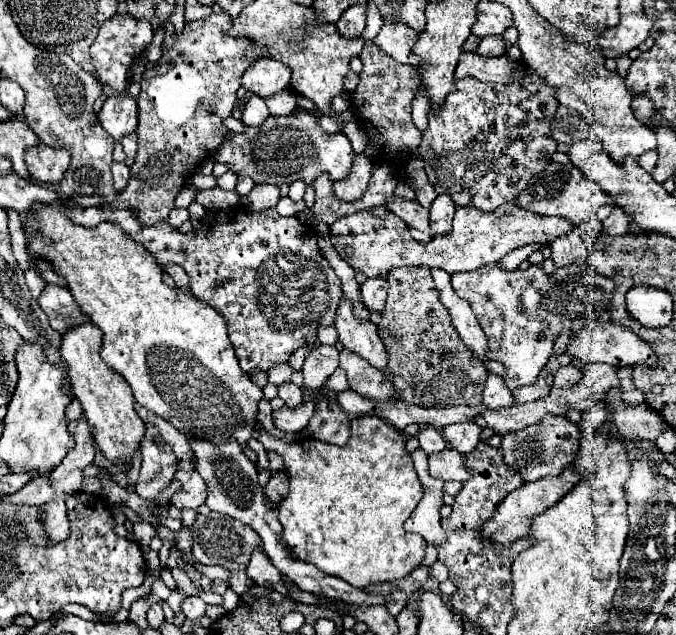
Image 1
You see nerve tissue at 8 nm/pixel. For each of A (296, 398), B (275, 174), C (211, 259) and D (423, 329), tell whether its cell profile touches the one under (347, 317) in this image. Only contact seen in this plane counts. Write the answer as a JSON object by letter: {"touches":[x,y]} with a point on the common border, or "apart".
{"A":"apart","B":"apart","C":{"touches":[337,311]},"D":{"touches":[384,346]}}

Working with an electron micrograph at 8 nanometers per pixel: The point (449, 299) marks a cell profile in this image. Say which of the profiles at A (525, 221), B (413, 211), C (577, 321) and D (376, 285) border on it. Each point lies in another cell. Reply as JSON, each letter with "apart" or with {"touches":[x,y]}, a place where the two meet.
{"A":{"touches":[441,269]},"B":"apart","C":{"touches":[473,313]},"D":"apart"}

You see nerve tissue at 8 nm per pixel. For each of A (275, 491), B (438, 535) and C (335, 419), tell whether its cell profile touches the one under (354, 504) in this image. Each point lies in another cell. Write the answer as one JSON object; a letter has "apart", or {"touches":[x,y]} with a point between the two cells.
{"A":{"touches":[288,487]},"B":{"touches":[417,504]},"C":{"touches":[332,443]}}

